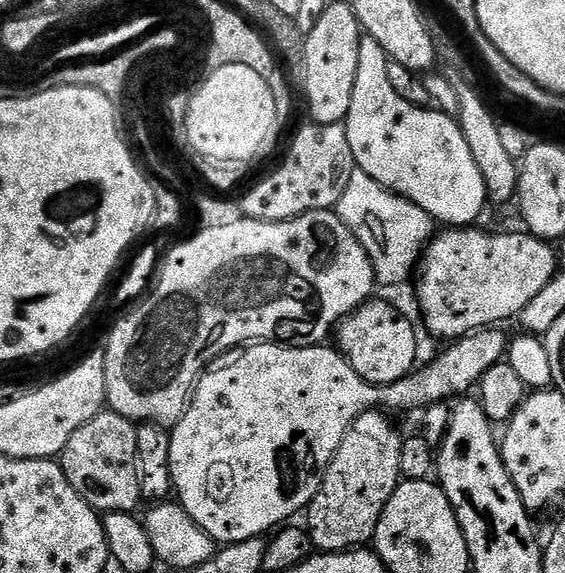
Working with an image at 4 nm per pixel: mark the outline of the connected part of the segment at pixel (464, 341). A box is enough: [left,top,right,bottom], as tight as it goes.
[170,328,508,544]

